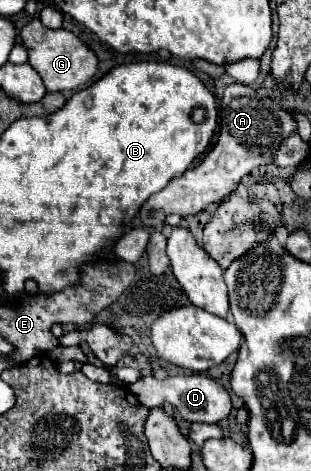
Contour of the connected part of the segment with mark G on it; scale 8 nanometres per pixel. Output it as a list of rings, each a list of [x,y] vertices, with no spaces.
[[[32,20],[28,26],[22,28],[20,32],[22,44],[28,50],[30,56],[30,66],[40,72],[48,92],[62,92],[62,90],[78,90],[86,82],[94,78],[98,72],[98,58],[94,50],[90,50],[78,36],[72,32],[60,28],[60,30],[50,30],[40,24],[40,20]]]

